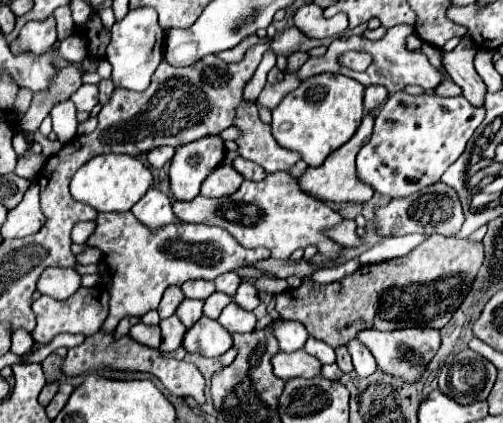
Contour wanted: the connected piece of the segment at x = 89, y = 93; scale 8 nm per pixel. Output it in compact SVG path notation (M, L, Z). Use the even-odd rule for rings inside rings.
M83 84L73 96L71 96L71 100L73 100L73 104L75 104L75 108L77 110L85 110L85 112L89 112L95 104L97 104L97 84Z

